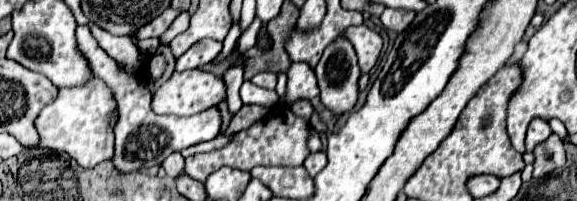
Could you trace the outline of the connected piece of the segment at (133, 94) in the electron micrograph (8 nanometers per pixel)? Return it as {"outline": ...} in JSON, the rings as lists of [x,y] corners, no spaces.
{"outline":[[[87,25],[77,27],[77,47],[79,47],[81,55],[87,59],[89,69],[95,75],[99,75],[105,83],[109,83],[109,87],[115,91],[121,119],[115,127],[115,155],[111,161],[119,173],[127,175],[133,171],[149,169],[153,165],[161,165],[163,159],[167,155],[171,155],[173,151],[181,151],[181,149],[197,145],[201,141],[211,141],[219,135],[221,117],[219,117],[217,107],[197,113],[197,115],[191,115],[191,117],[155,115],[151,111],[151,93],[147,89],[147,83],[139,77],[135,79],[133,75],[119,71],[117,63],[103,49],[99,49],[99,45],[95,45],[95,39],[93,39]]]}

